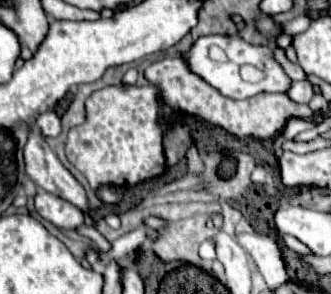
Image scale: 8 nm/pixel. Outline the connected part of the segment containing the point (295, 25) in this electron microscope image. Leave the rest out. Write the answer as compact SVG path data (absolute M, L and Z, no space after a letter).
M300 16L300 18L294 18L294 20L290 20L290 22L286 22L286 24L284 24L284 32L286 32L286 34L296 36L296 34L304 32L304 30L310 26L310 22L312 22L312 18L310 18L310 16Z

